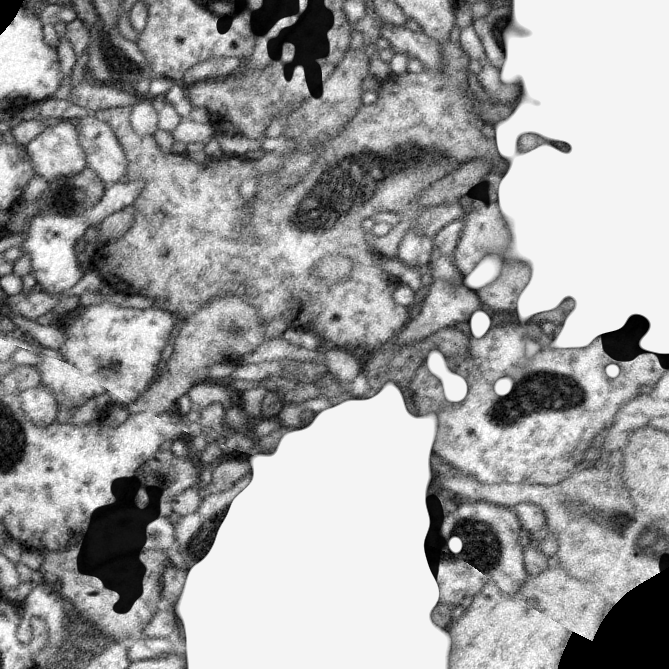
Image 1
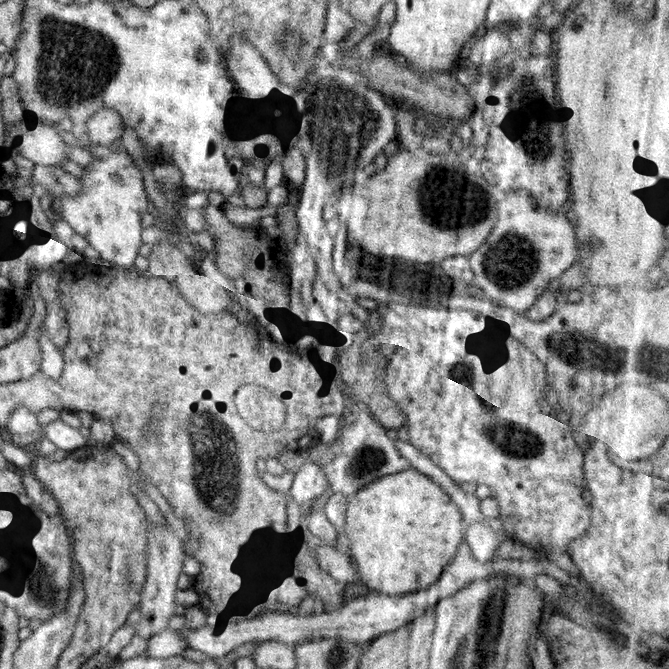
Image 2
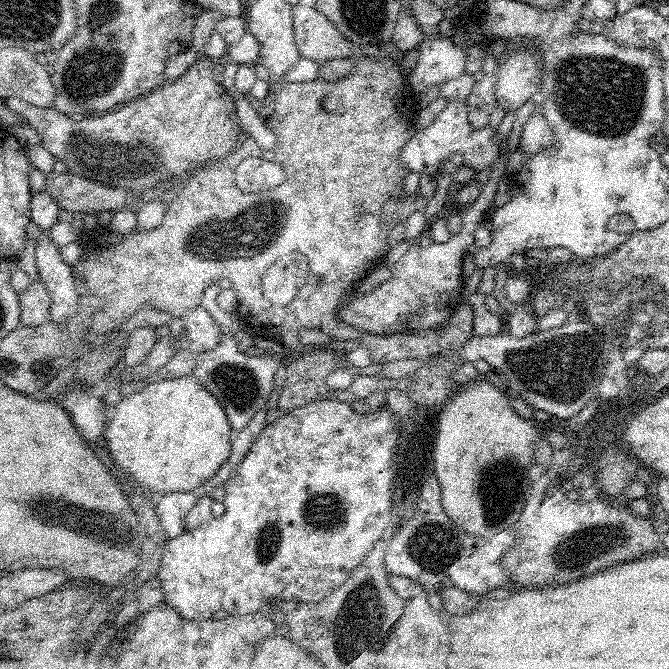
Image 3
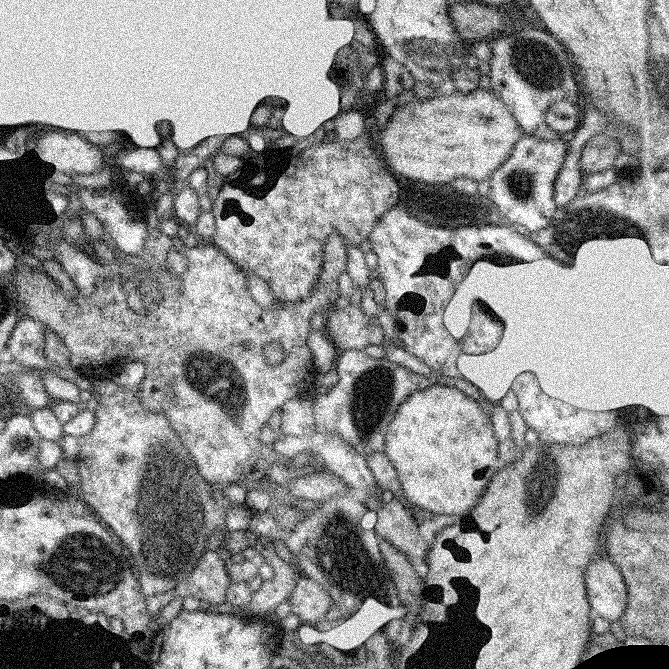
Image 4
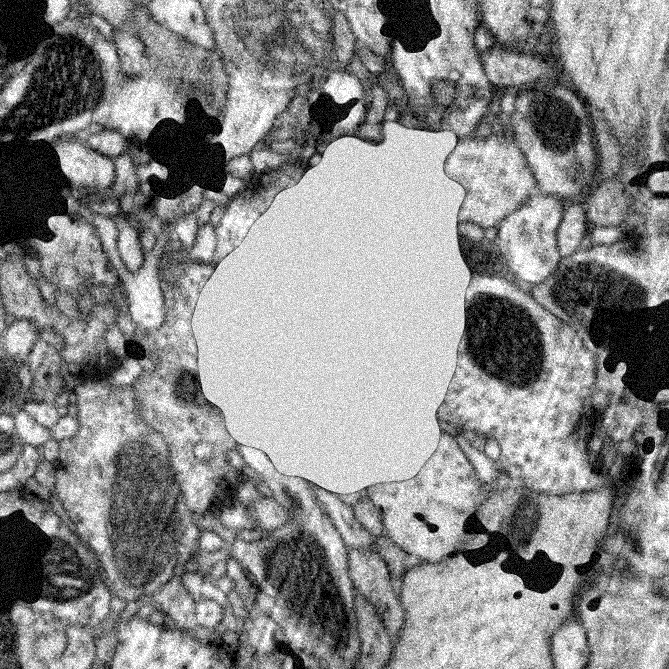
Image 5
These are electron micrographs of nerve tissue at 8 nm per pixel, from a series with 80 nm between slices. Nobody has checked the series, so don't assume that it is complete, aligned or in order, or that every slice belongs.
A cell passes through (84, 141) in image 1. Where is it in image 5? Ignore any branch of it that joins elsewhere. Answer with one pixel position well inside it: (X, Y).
(20, 338)

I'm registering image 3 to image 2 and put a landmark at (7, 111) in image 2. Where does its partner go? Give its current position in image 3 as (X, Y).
(553, 34)

